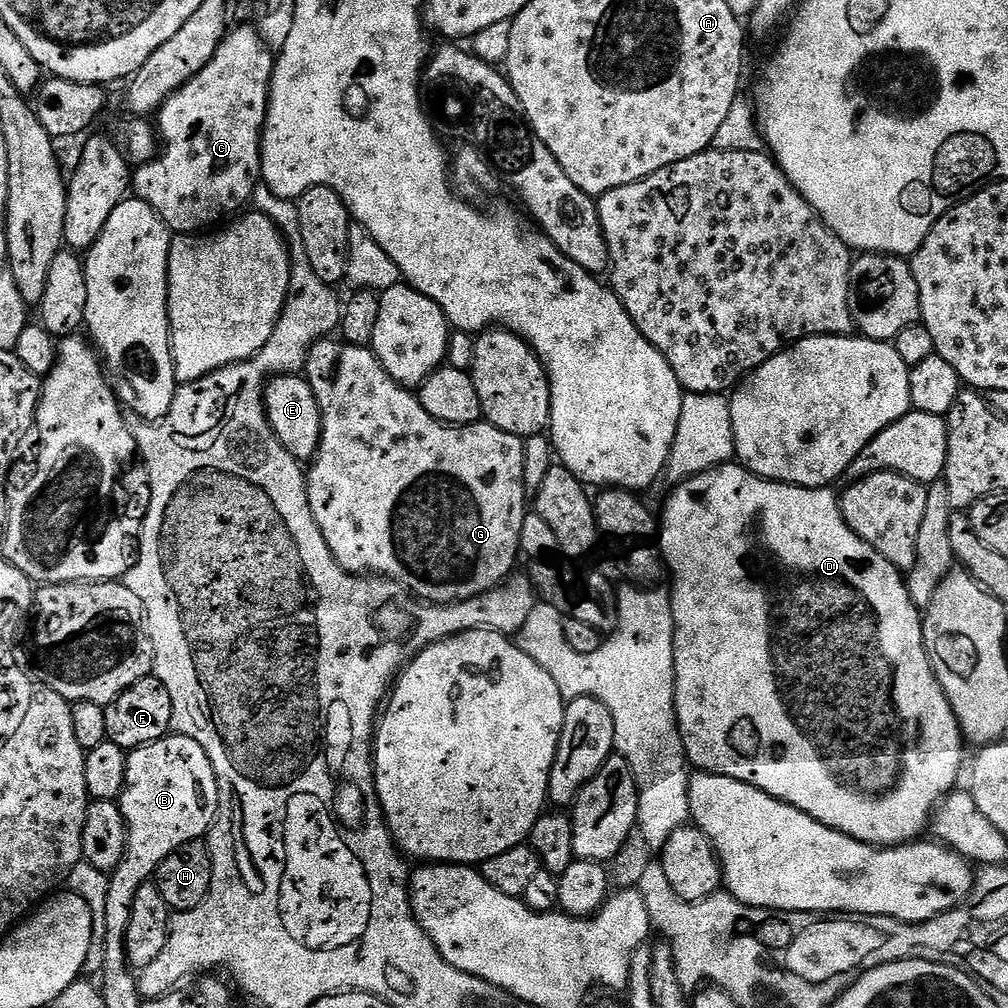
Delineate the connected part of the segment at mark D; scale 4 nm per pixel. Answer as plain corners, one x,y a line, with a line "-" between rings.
729,462
729,463
727,463
727,464
722,464
722,465
720,465
720,467
719,467
719,468
711,468
711,469
710,469
710,470
706,470
706,471
705,471
705,472
703,472
703,473
702,473
702,474
698,474
698,475
697,475
697,476
693,476
693,477
692,477
692,479
691,479
691,480
685,480
685,481
683,481
683,482
680,482
680,483
677,483
677,484
676,484
676,485
675,485
675,487
673,487
673,488
676,488
676,489
674,489
674,490
673,490
673,492
672,492
672,493
670,493
670,494
669,494
669,496
668,496
668,501
666,501
666,502
665,502
665,504
664,504
664,513
662,513
662,514
661,514
661,513
659,513
659,516
658,516
658,539
659,539
659,541
660,541
660,555
661,555
661,557
662,557
662,560
663,560
663,563
664,563
664,564
665,564
665,565
666,565
666,572
667,572
667,575
668,575
668,572
669,572
669,574
670,574
670,575
672,575
672,588
671,588
671,587
670,587
670,595
671,595
671,598
672,598
672,617
673,617
673,618
674,618
674,626
675,626
675,627
676,627
676,633
675,633
675,634
674,634
674,670
675,670
675,671
676,671
676,726
677,726
677,728
679,728
679,729
680,729
680,737
681,737
681,738
682,738
682,742
683,742
683,743
684,743
684,753
686,753
686,755
688,755
688,763
689,763
689,765
691,765
691,767
692,767
692,768
693,768
693,769
696,769
696,770
699,770
699,771
702,771
702,772
715,772
715,773
716,773
716,775
718,775
718,776
729,776
729,777
730,777
730,778
734,778
734,779
735,779
735,780
741,780
741,781
742,781
742,782
746,782
746,783
747,783
747,784
749,784
749,785
750,785
750,786
754,786
754,787
755,787
755,788
761,788
761,790
763,790
763,791
764,791
764,792
765,792
765,793
766,793
766,794
770,794
770,795
771,795
771,796
773,796
773,797
774,797
774,798
778,798
778,799
779,799
779,800
781,800
781,801
782,801
782,802
786,802
786,803
787,803
787,804
793,804
793,805
794,805
794,807
795,807
795,808
797,808
797,809
798,809
798,810
802,810
802,811
803,811
803,812
805,812
805,813
806,813
806,814
810,814
810,818
814,818
814,819
815,819
815,820
817,820
817,821
818,821
818,822
822,822
822,826
830,826
830,827
831,827
831,828
833,828
833,829
834,829
834,830
838,830
838,831
839,831
839,832
841,832
841,833
842,833
842,834
846,834
846,835
847,835
847,836
849,836
849,837
850,837
850,838
854,838
854,839
855,839
855,840
857,840
857,841
858,841
858,842
866,842
866,843
867,843
867,844
873,844
873,845
874,845
874,846
875,846
875,847
876,847
876,848
897,848
897,846
898,846
898,845
899,845
899,844
911,844
911,843
913,843
913,842
916,842
916,841
919,841
919,840
920,840
920,839
921,839
921,837
923,837
923,836
920,836
920,835
922,835
922,834
923,834
923,832
925,832
925,833
927,833
927,832
928,832
928,831
929,831
929,828
930,828
930,813
931,813
931,812
932,812
932,811
933,811
933,809
935,809
935,807
936,807
936,805
937,805
937,804
939,804
939,803
940,803
940,801
941,801
941,800
943,800
943,799
944,799
944,797
945,797
945,796
947,796
947,795
948,795
948,793
949,793
949,792
951,792
951,791
953,791
953,789
955,789
955,788
956,788
956,787
957,787
957,784
956,784
956,779
958,779
958,778
959,778
959,776
960,776
960,767
962,767
962,766
963,766
963,764
964,764
964,748
965,748
965,749
966,749
966,741
965,741
965,739
964,739
964,737
963,737
963,735
962,735
962,733
961,733
961,730
960,730
960,723
958,723
958,722
957,722
957,721
956,721
956,715
955,715
955,714
954,714
954,710
953,710
953,709
952,709
952,707
951,707
951,706
950,706
950,702
949,702
949,701
948,701
948,699
947,699
947,698
946,698
946,694
945,694
945,693
944,693
944,691
943,691
943,690
942,690
942,686
941,686
941,685
940,685
940,683
939,683
939,682
938,682
938,678
937,678
937,677
936,677
936,672
935,672
935,671
934,671
934,669
932,669
932,663
931,663
931,662
930,662
930,658
929,658
929,657
928,657
928,651
927,651
927,650
926,650
926,646
925,646
925,645
924,645
924,622
923,622
923,619
922,619
922,612
921,612
921,609
919,609
919,608
917,608
917,606
916,606
916,604
915,604
915,602
913,602
913,600
912,600
912,599
911,599
911,598
910,598
910,594
909,594
909,593
908,593
908,586
907,586
907,583
906,583
906,580
905,580
905,577
904,577
904,576
903,576
903,575
902,575
902,572
901,572
901,569
898,569
898,568
895,568
895,566
894,566
894,565
893,565
893,564
891,564
891,563
890,563
890,562
886,562
886,561
885,561
885,560
884,560
884,559
883,559
883,558
882,558
882,554
878,554
878,550
874,550
874,546
870,546
870,545
869,545
869,544
867,544
867,543
866,543
866,542
862,542
862,538
858,538
858,534
854,534
854,530
850,530
850,526
846,526
846,520
845,520
845,519
844,519
844,518
842,518
842,510
841,510
841,509
840,509
840,496
839,496
839,495
837,495
837,493
835,493
835,494
834,494
834,493
832,493
832,491
833,491
833,489
832,489
832,488
831,488
831,487
827,487
827,488
799,488
799,487
798,487
798,486
794,486
794,485
793,485
793,484
779,484
779,482
777,482
777,481
776,481
776,480
763,480
763,478
762,478
762,477
761,477
761,476
755,476
755,475
754,475
754,474
753,474
753,472
749,472
749,471
748,471
748,469
747,469
747,468
745,468
745,467
744,467
744,465
743,465
743,464
741,464
741,463
739,463
739,462

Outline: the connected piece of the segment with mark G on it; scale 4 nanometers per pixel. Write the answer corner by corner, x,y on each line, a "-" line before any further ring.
336,338
317,340
316,345
308,352
306,379
314,390
314,398
318,398
322,414
320,449
311,461
312,469
309,467
306,472
308,501
314,514
314,522
318,522
322,538
326,538
326,546
330,546
334,558
347,572
387,576
389,580
397,580
413,597
426,600
430,604
453,604
459,600
474,598
498,587
513,575
512,567
516,564
516,556
521,555
520,535
522,518
526,511
524,440
521,437
506,430
498,430
487,422
459,426
446,426
438,422
430,414
426,414
415,391
403,388
398,382
394,382
394,378
390,378
390,374
386,374
382,362
368,346
346,344

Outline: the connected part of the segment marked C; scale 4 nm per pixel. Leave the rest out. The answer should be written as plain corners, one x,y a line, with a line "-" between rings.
233,27
208,65
194,74
186,86
179,88
161,106
158,113
158,140
162,147
149,164
139,165
135,169
134,192
160,215
164,225
173,233
203,233
235,217
241,211
239,208
251,201
256,185
262,180
260,139
264,136
268,86
272,83
275,66
273,49
264,44
255,27

